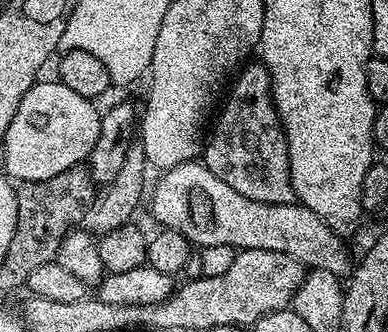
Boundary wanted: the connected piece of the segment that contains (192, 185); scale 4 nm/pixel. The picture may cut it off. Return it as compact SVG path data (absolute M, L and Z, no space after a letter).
M197 159L175 168L167 168L159 176L162 177L155 182L154 189L151 187L148 192L155 225L184 234L191 245L199 249L228 246L235 250L276 250L280 254L296 258L307 269L328 270L339 278L351 275L352 259L350 260L350 252L342 241L345 239L302 204L252 202L252 198L236 194L232 186L216 178L206 163Z

